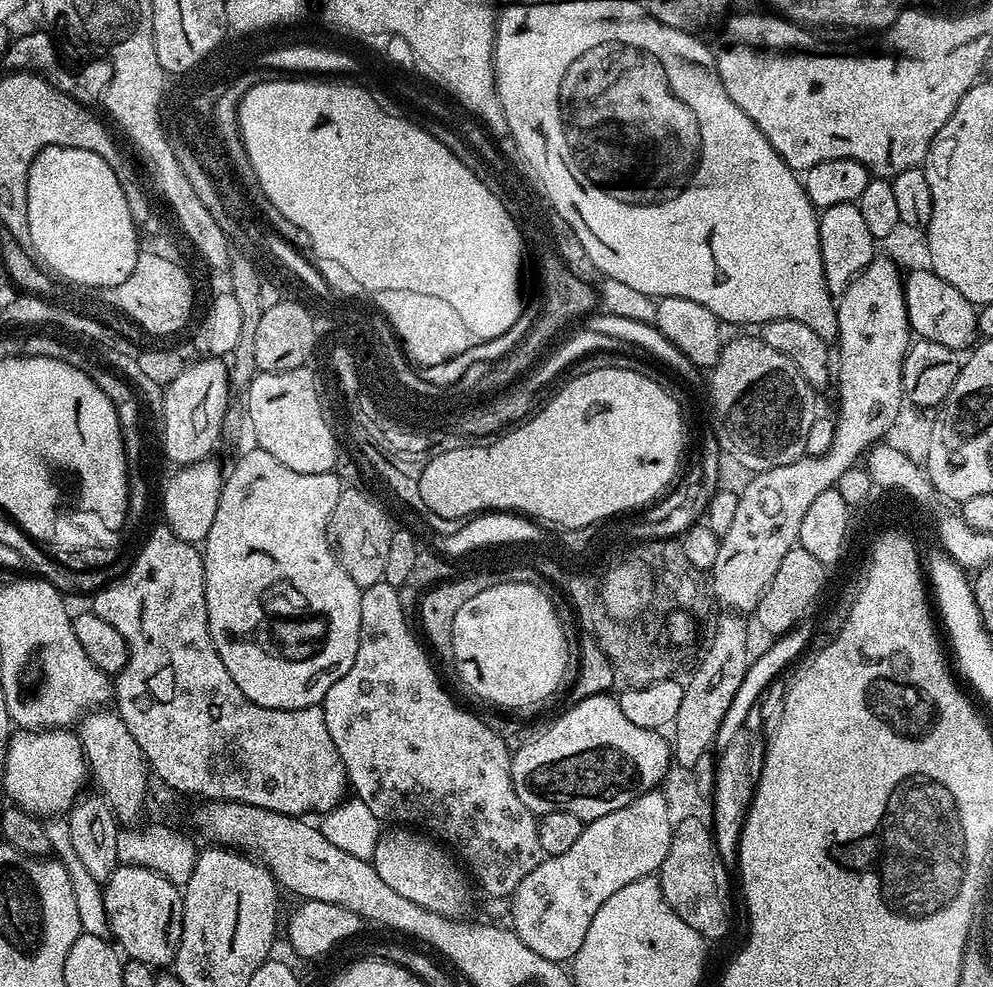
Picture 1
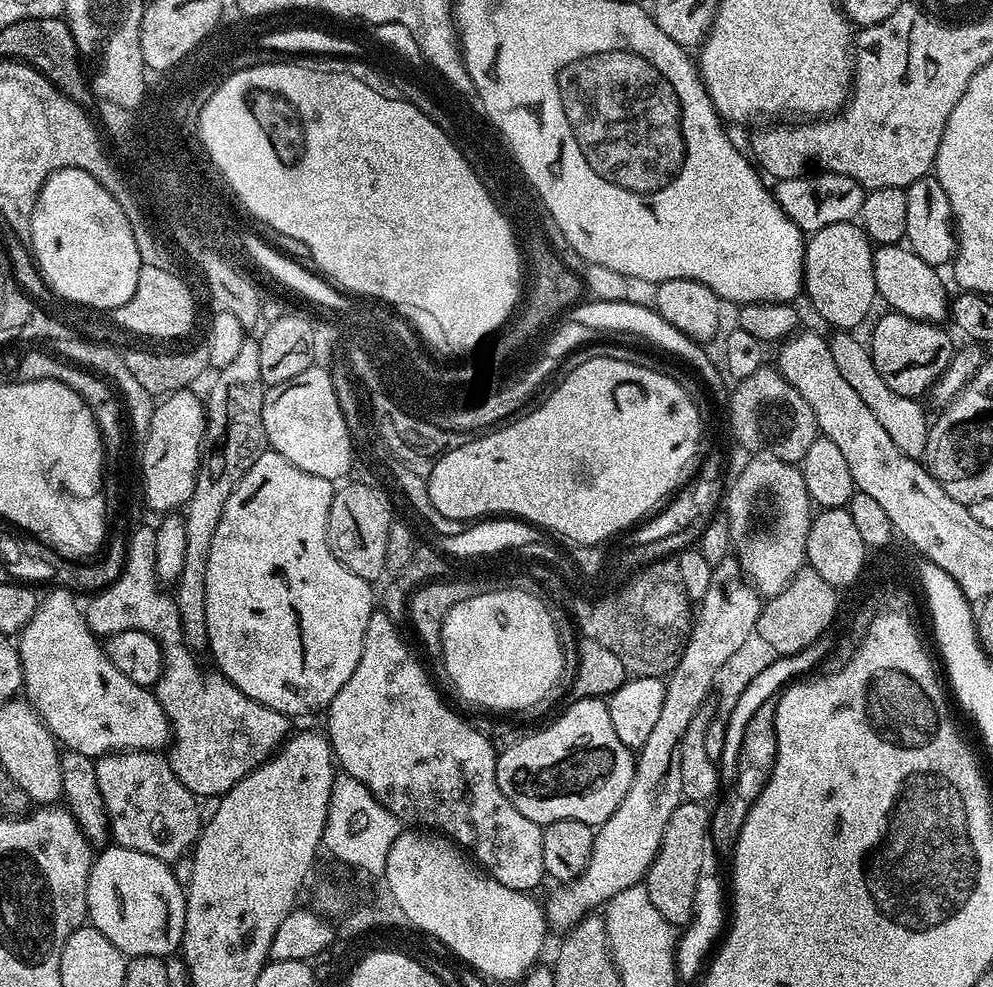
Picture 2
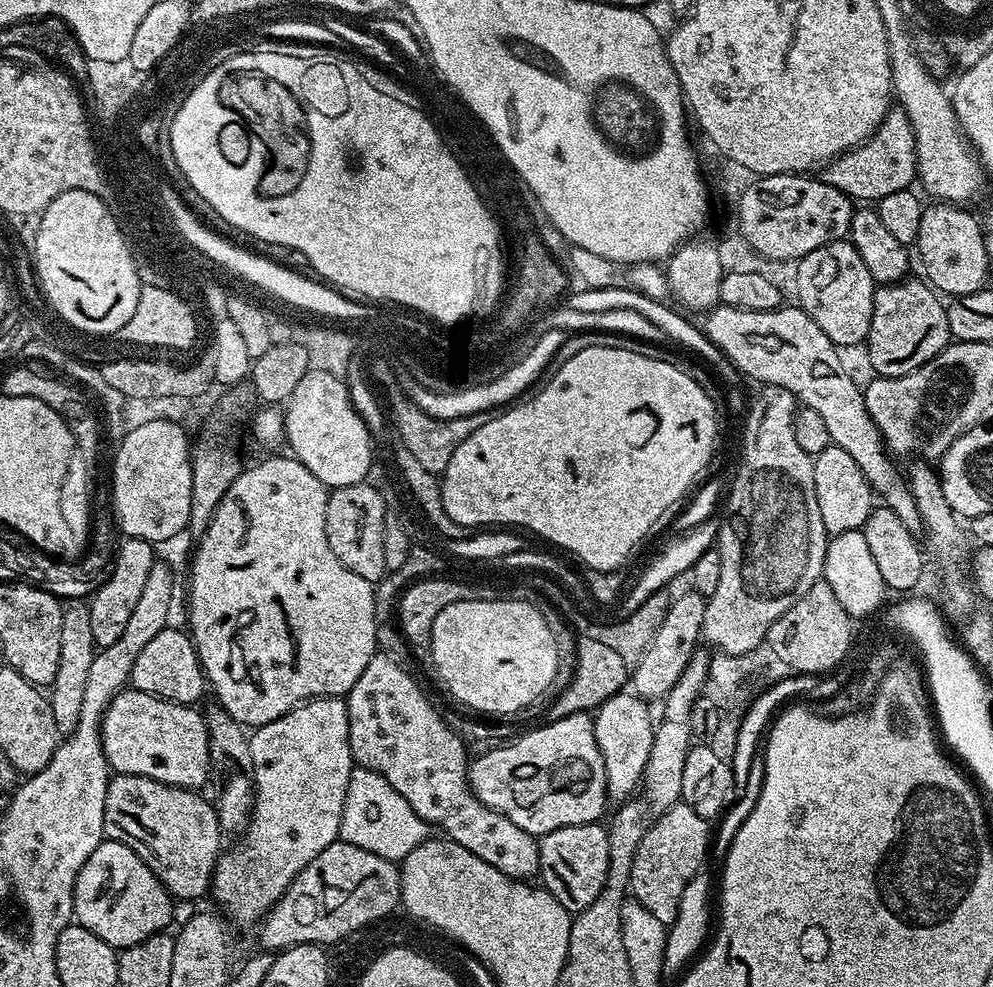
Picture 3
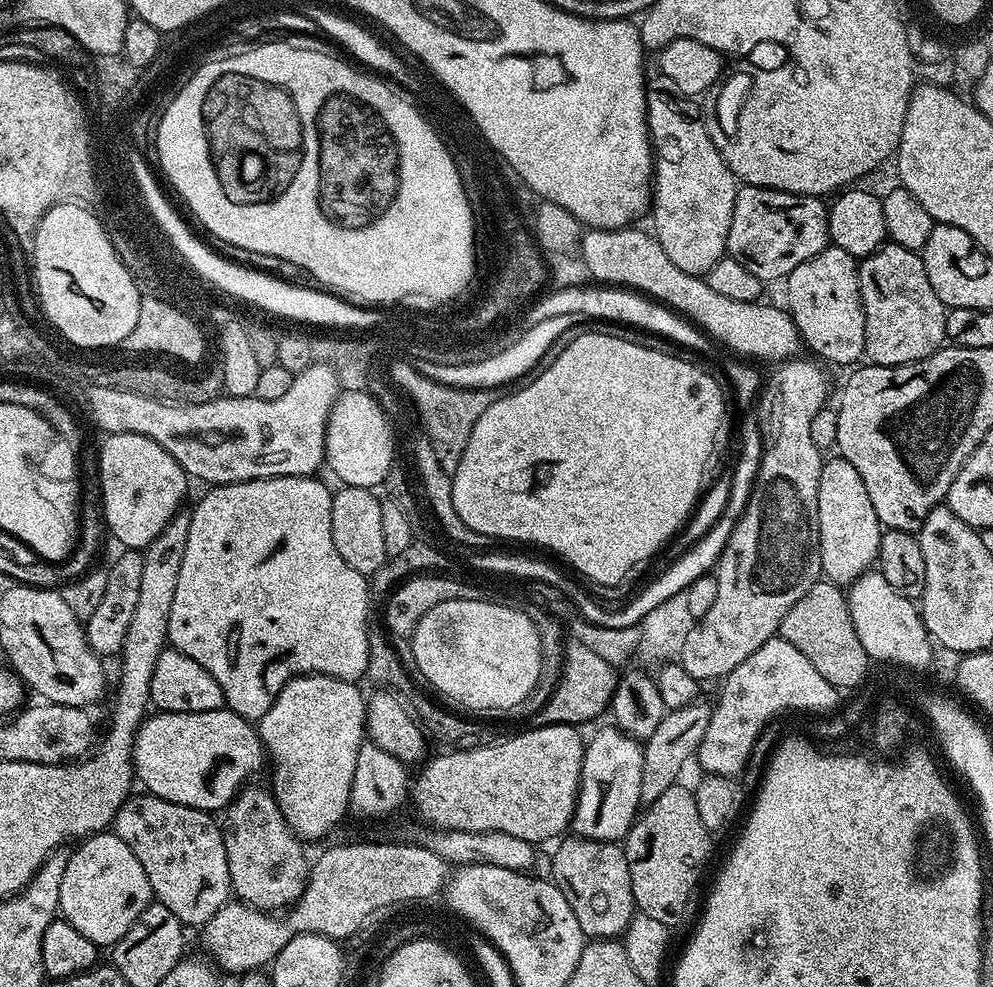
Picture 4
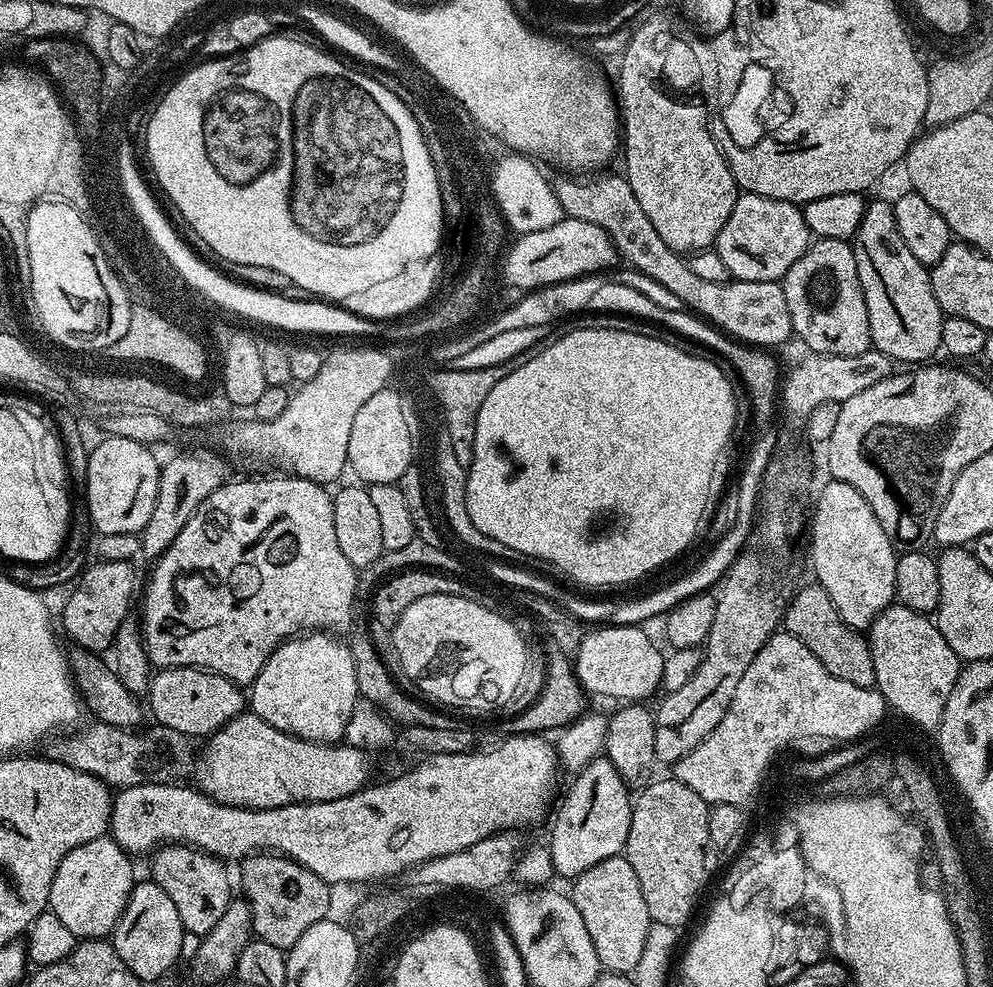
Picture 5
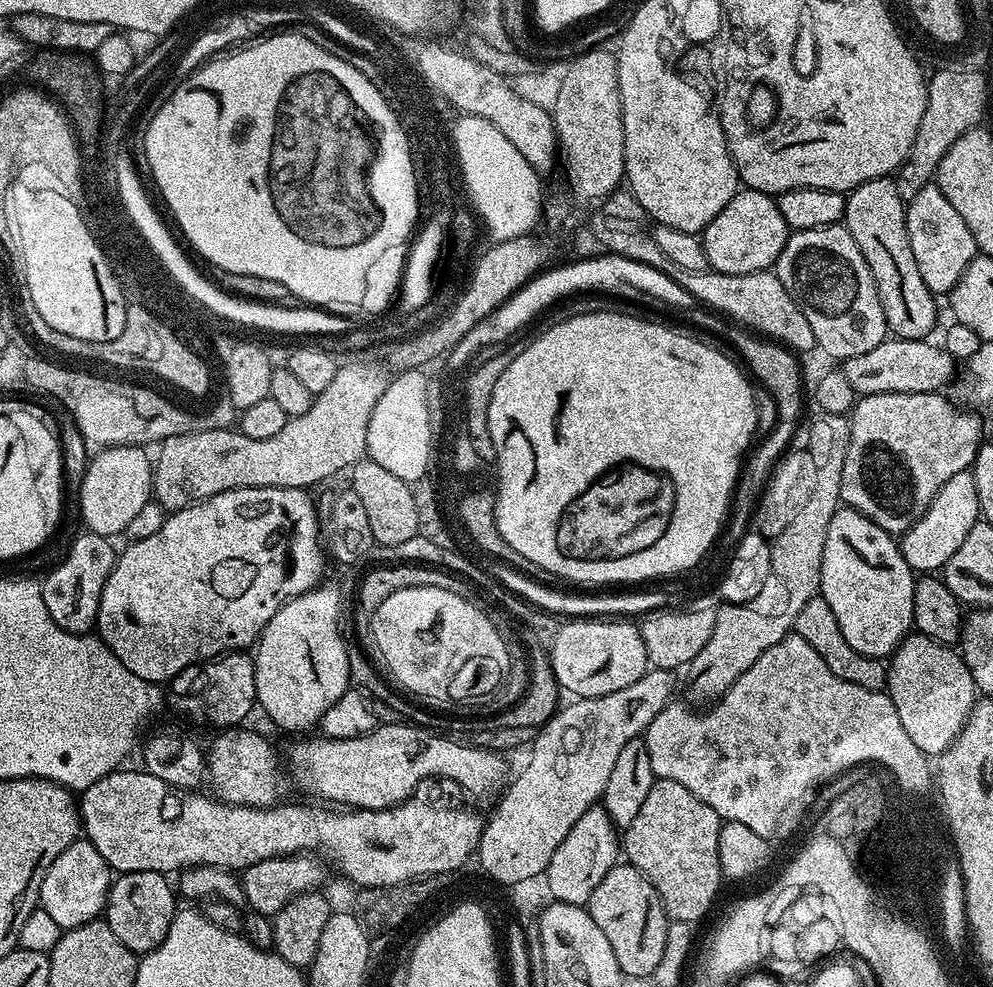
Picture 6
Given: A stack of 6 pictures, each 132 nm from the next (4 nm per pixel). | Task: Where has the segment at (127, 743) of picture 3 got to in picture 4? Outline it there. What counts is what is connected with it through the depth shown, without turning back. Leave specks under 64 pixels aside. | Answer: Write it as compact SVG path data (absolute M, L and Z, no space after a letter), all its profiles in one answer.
M227 706L205 712L157 711L141 721L132 743L135 779L139 783L141 780L151 795L213 814L227 808L241 788L252 778L250 776L254 775L263 764L266 764L266 753L264 743L260 741L257 725L234 714Z

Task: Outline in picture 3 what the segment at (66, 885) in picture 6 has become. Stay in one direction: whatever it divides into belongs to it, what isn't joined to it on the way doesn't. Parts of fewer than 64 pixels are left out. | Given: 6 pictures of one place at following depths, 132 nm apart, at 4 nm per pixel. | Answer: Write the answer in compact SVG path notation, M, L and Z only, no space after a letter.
M105 838L86 858L82 870L78 870L76 885L72 891L72 910L75 923L98 934L102 942L111 948L123 950L165 931L172 920L173 897L162 886L160 879L122 842Z

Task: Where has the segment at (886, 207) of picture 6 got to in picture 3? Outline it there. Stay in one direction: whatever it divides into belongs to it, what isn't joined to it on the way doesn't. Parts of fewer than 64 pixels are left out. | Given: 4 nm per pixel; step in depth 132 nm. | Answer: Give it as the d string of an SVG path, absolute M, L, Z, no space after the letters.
M912 279L877 287L874 294L874 314L866 349L876 376L910 374L930 362L952 340L945 301L923 279Z

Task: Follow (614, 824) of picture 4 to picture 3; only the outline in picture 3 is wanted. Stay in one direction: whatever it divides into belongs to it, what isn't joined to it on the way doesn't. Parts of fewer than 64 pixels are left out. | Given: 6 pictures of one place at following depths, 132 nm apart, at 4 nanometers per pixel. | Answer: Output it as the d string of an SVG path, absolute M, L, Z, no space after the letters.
M623 690L595 709L592 729L598 750L602 750L602 762L606 766L609 801L627 801L635 793L632 791L641 787L654 731L654 719L652 720L652 712L648 708L651 708L649 701L644 697L631 690Z

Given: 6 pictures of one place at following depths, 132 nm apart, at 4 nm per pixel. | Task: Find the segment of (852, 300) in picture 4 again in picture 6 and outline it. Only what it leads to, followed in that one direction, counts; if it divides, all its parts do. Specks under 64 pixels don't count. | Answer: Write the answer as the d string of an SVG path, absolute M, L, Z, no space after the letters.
M843 223L793 231L786 246L782 246L774 271L810 322L816 346L826 350L836 362L874 350L889 335L874 274Z

